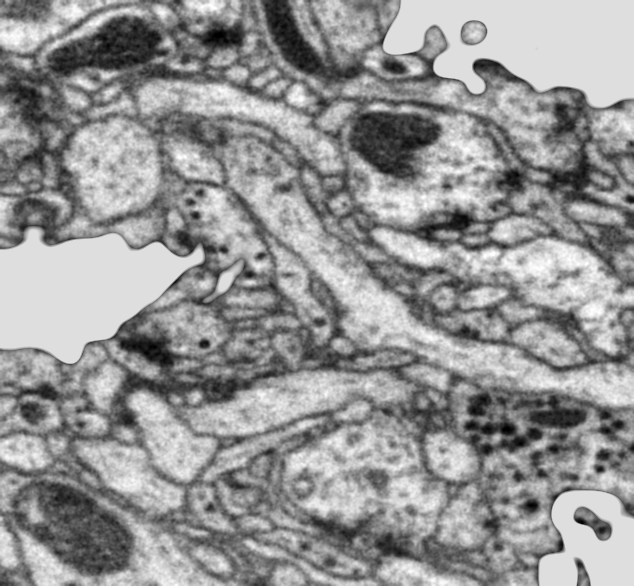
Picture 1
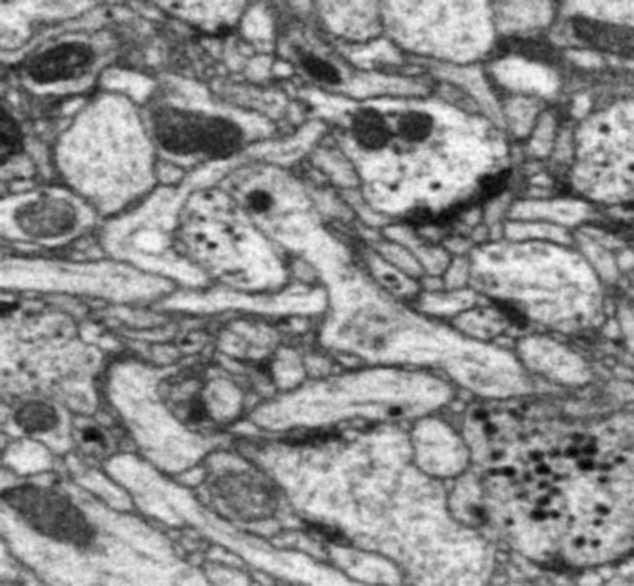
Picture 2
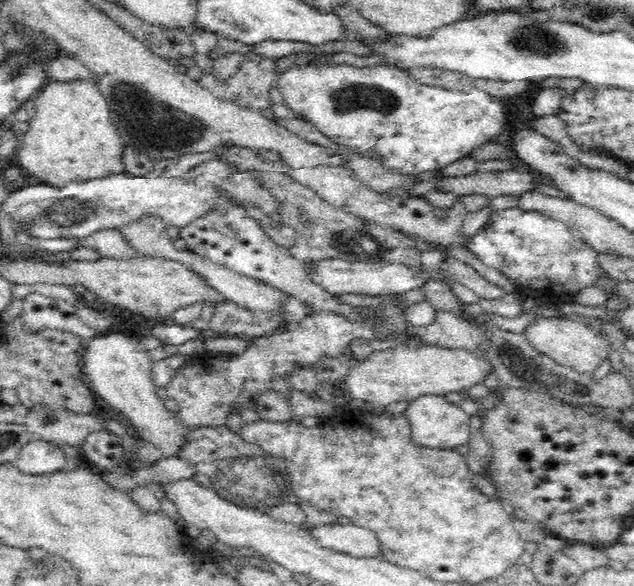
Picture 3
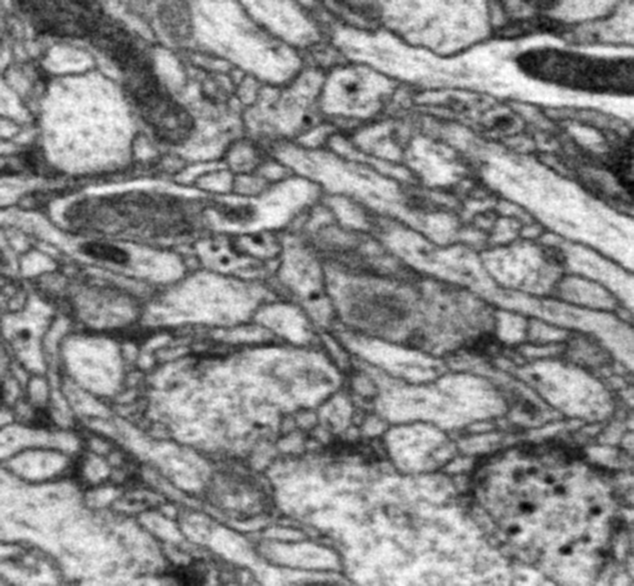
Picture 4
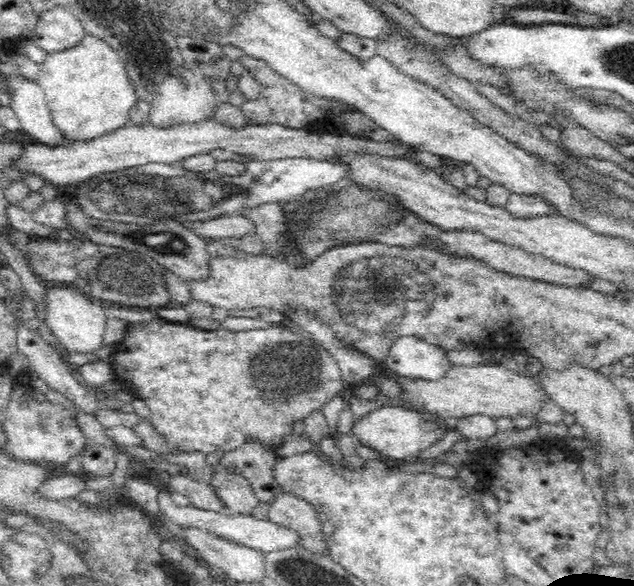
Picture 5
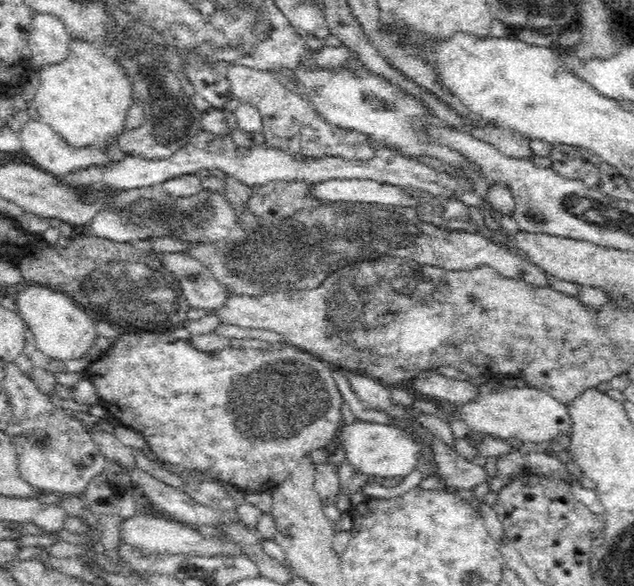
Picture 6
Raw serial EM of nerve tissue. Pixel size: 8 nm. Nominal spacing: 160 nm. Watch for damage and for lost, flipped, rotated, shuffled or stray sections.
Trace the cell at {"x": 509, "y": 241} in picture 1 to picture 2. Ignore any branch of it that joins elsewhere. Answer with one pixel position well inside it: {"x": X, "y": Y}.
{"x": 512, "y": 230}

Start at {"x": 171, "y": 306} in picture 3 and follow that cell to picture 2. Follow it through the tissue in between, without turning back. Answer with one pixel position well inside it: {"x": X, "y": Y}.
{"x": 121, "y": 284}

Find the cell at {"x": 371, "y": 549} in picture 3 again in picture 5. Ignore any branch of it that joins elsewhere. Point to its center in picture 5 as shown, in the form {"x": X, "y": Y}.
{"x": 243, "y": 530}

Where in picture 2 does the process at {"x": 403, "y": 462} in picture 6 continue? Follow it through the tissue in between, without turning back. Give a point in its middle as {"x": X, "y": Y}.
{"x": 439, "y": 451}

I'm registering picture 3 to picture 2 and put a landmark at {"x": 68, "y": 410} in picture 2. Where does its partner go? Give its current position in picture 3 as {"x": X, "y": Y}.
{"x": 75, "y": 405}

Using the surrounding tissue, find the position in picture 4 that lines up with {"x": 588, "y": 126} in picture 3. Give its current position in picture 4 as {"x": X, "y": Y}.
{"x": 596, "y": 160}

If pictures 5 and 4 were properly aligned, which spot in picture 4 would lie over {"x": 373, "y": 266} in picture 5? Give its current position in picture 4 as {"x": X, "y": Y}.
{"x": 371, "y": 283}

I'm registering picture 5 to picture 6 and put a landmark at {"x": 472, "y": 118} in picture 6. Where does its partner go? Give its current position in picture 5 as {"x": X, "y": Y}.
{"x": 473, "y": 104}

